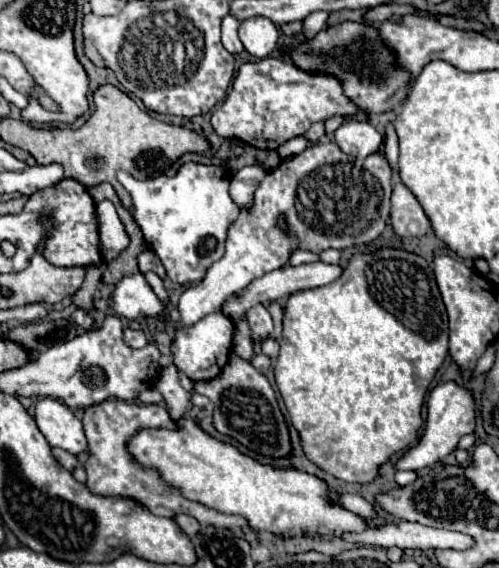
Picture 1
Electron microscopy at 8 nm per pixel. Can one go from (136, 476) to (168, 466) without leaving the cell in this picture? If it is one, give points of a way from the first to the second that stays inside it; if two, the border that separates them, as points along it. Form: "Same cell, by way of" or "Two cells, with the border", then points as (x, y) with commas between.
Two cells, with the border (132, 436), (126, 443), (126, 449), (130, 457), (142, 469), (157, 471), (162, 481), (168, 487), (173, 487), (182, 497), (190, 500)

